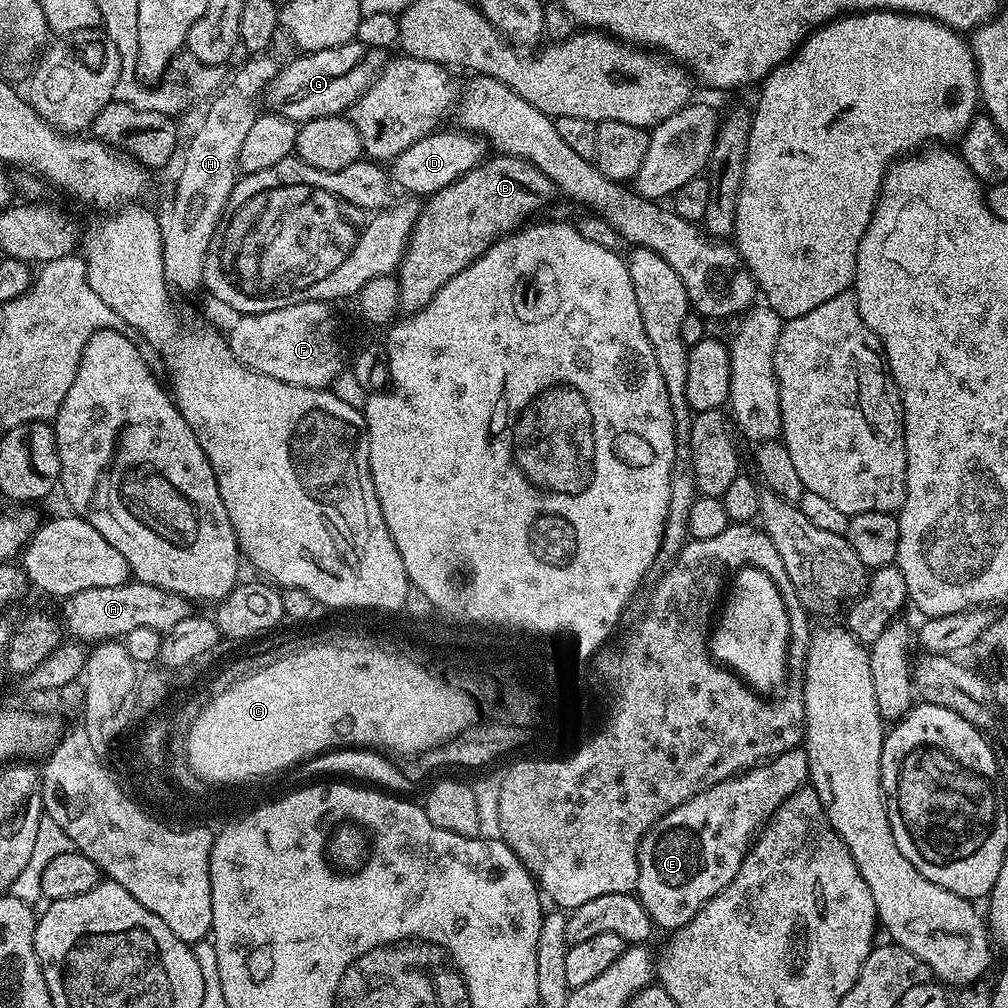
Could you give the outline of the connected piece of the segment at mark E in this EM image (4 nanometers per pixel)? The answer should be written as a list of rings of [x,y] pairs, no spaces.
[[[803,747],[791,748],[763,764],[757,764],[747,772],[702,789],[694,798],[682,802],[677,808],[658,818],[658,822],[654,822],[640,840],[638,882],[634,889],[634,895],[642,902],[653,925],[657,929],[675,930],[690,922],[690,918],[698,914],[707,900],[717,896],[735,878],[752,841],[771,820],[778,806],[808,783],[808,753]]]

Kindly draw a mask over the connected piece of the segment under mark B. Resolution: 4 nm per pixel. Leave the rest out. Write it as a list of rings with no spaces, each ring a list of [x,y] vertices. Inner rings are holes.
[[[496,154],[485,159],[479,167],[450,182],[450,186],[427,197],[419,209],[416,225],[412,227],[408,248],[404,252],[404,257],[400,259],[399,311],[411,314],[425,308],[434,298],[434,294],[438,294],[438,290],[442,290],[442,286],[450,282],[450,278],[466,270],[466,266],[473,264],[491,244],[525,227],[535,217],[532,215],[542,211],[551,202],[552,196],[556,195],[556,187],[550,182],[550,178],[546,178],[546,174],[542,174],[542,170],[538,170],[533,164],[517,156]]]

